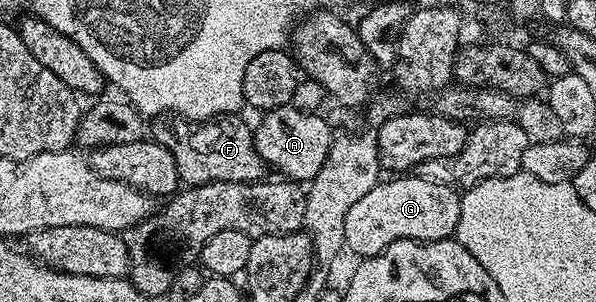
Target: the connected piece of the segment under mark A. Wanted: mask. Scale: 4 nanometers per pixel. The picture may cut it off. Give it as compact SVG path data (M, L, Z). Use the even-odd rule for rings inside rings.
M298 105L278 106L262 115L263 123L254 127L255 147L268 163L280 170L282 177L300 184L317 176L331 151L333 133L323 114L304 110Z

